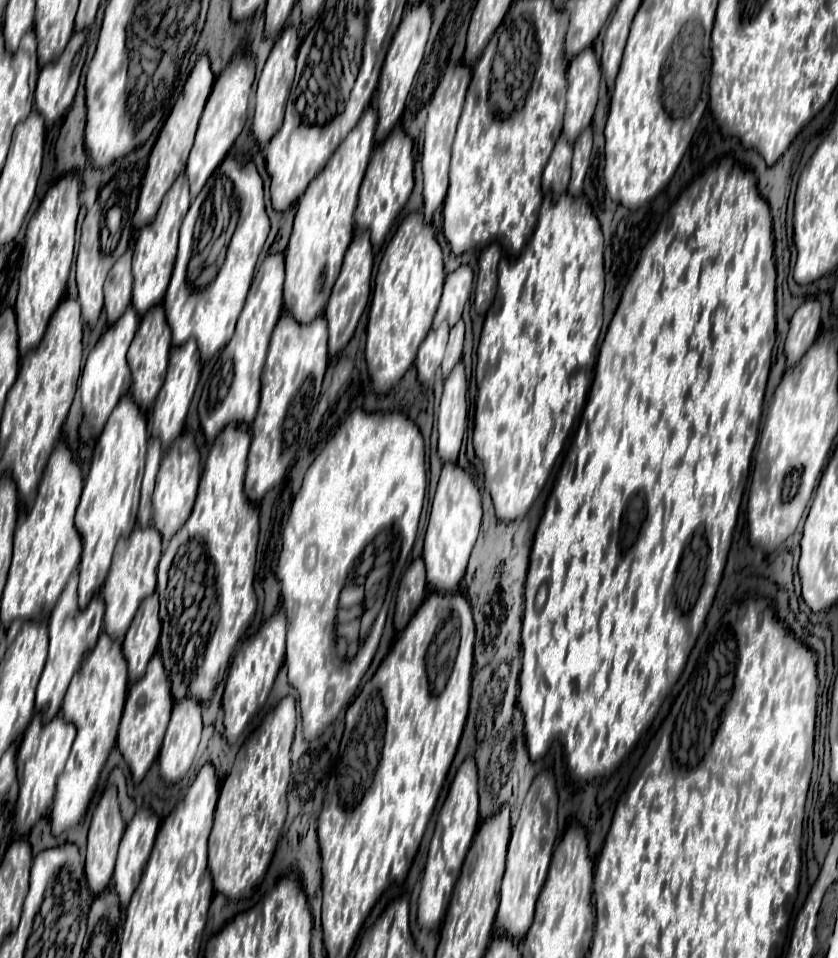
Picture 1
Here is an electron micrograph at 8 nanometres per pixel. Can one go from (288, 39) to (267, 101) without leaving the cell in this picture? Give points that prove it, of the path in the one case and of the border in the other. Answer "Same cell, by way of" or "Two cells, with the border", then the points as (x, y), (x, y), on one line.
Same cell, by way of (279, 69)

